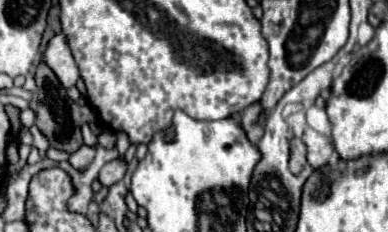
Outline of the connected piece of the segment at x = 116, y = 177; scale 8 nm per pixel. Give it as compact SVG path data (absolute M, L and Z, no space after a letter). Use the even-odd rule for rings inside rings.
M121 157L121 159L117 159L117 161L107 163L107 165L101 169L101 173L99 173L99 183L105 185L105 187L111 187L111 185L115 185L117 181L121 181L123 175L125 175L125 161L123 161L123 157Z

